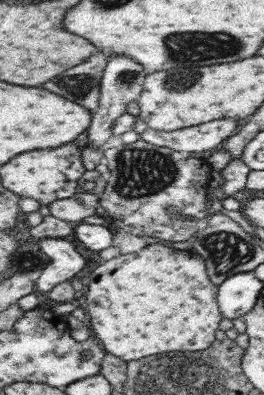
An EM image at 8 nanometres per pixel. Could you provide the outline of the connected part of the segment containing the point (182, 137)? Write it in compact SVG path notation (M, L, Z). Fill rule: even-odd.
M218 119L178 131L158 131L147 127L140 137L158 147L169 147L185 154L190 151L202 153L218 147L236 133L238 119Z

